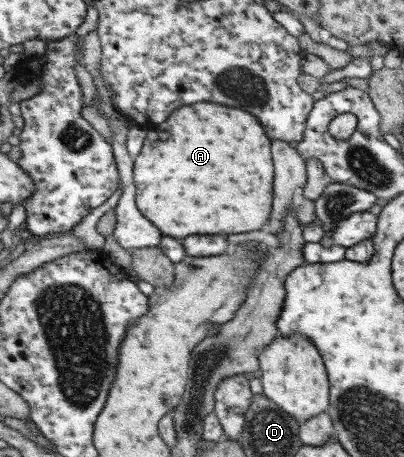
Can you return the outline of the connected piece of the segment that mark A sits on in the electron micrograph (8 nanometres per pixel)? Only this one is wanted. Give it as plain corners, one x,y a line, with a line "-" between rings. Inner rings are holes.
214,102
195,103
178,108
157,128
159,134
169,134
165,140
159,140
151,127
147,130
143,152
135,164
137,206
163,234
185,240
191,234
255,232
267,224
273,210
275,166
271,140
253,113

